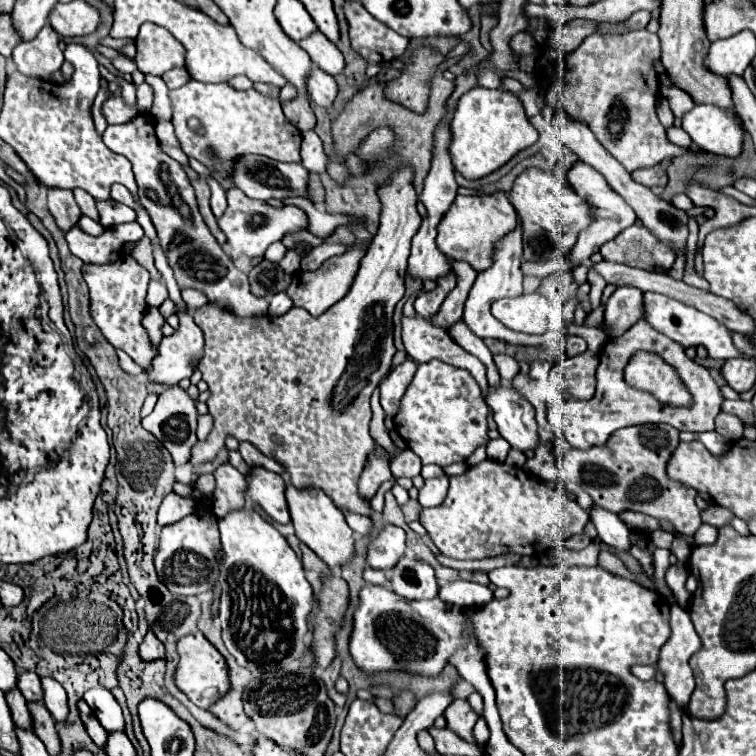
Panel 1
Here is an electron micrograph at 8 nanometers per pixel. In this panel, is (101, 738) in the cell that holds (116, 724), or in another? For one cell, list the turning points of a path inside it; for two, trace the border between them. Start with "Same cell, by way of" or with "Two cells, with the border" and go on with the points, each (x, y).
Two cells, with the border (82, 699), (88, 704), (95, 718), (99, 720), (99, 724), (108, 733)

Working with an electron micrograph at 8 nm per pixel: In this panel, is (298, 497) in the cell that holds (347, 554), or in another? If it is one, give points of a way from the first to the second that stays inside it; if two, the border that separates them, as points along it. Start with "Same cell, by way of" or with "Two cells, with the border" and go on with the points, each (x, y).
Same cell, by way of (321, 527)

